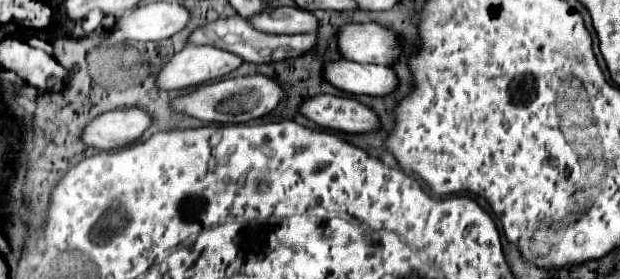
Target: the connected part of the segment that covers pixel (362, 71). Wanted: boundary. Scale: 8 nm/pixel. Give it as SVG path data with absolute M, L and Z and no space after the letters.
M338 60L326 64L326 80L350 94L388 96L398 90L398 76L388 66L358 64L352 60Z

